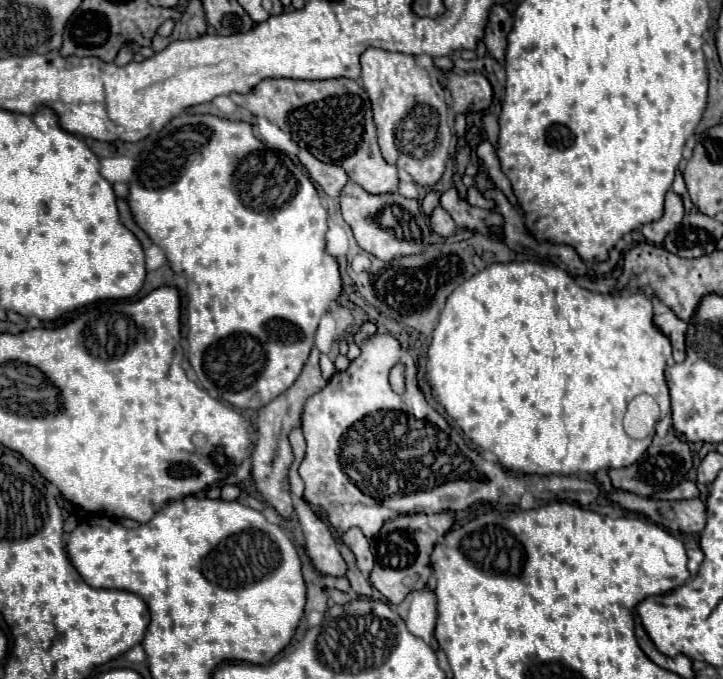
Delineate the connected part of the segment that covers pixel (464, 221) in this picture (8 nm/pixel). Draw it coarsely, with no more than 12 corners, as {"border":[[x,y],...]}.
{"border":[[455,186],[441,194],[441,208],[457,226],[489,232],[501,230],[503,218],[463,200]]}

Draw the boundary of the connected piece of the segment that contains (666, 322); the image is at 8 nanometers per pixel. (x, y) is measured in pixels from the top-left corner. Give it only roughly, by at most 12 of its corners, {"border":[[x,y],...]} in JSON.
{"border":[[655,304],[655,324],[669,336],[673,360],[685,360],[687,324]]}

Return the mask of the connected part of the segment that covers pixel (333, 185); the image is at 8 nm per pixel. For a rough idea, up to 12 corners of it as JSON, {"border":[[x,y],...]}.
{"border":[[307,150],[299,162],[331,198],[349,180],[343,168],[323,164]]}

